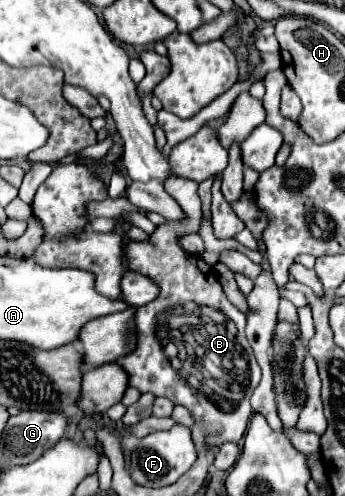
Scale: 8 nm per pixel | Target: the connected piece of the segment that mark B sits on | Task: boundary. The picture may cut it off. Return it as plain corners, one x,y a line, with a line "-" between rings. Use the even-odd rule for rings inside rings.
170,176
164,186
188,218
184,222
158,226
146,242
126,244
128,268
154,278
160,286
160,298
138,308
136,330
140,346
132,354
116,360
116,364
128,370
130,386
140,392
172,398
172,402
192,412
196,420
192,434
198,448
206,444
218,448
224,442
238,442
244,436
252,414
250,396
262,378
262,370
244,336
246,316
226,298
212,266
202,258
188,256
178,244
180,236
198,232
200,228
202,204
198,198
198,182
-
168,344
176,346
176,358
180,358
178,370
172,366
172,356
166,354

